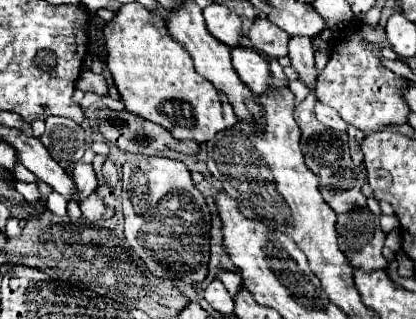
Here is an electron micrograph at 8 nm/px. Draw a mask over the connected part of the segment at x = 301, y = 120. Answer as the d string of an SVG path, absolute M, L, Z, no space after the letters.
M310 89L308 97L294 109L294 119L302 131L300 147L304 151L304 161L308 165L308 169L318 177L320 193L322 193L324 201L334 209L334 213L346 213L356 207L366 207L366 197L362 195L362 185L366 183L366 173L360 171L352 163L346 143L340 143L338 139L324 133L322 123L318 123L316 115L314 115L314 103L316 103L315 91Z

